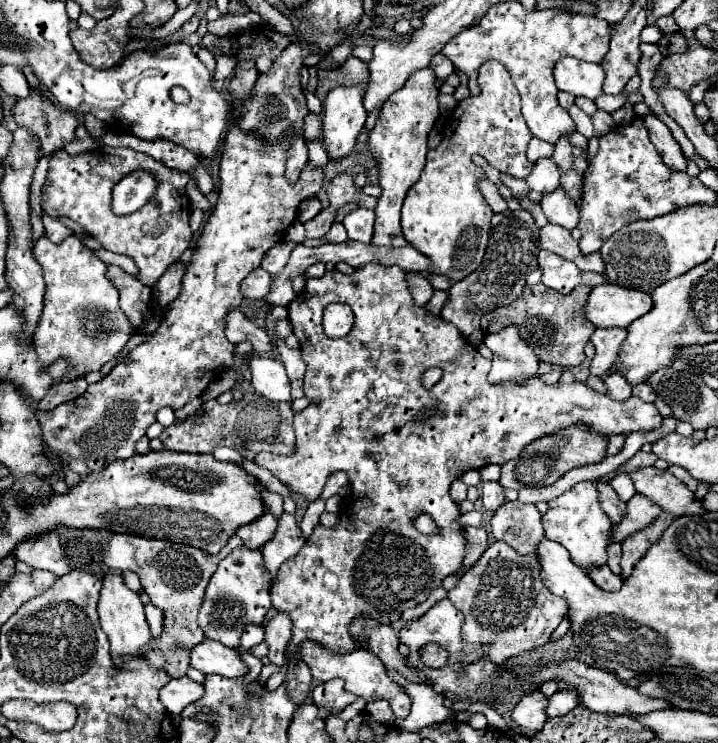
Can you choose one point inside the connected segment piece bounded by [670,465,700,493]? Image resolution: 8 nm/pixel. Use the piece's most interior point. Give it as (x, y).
(682, 474)

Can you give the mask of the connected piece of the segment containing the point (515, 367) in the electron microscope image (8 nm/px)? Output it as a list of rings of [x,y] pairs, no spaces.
[[[516,325],[486,335],[484,345],[494,353],[492,369],[488,375],[490,383],[520,383],[532,377],[538,369],[538,357],[530,343],[520,335],[520,329]]]

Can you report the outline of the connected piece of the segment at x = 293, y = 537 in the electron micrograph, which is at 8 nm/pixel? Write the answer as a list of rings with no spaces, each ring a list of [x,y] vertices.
[[[282,513],[278,517],[278,527],[276,527],[276,533],[272,535],[272,541],[268,541],[262,547],[264,565],[272,573],[272,577],[276,577],[278,567],[284,561],[288,561],[288,559],[298,555],[302,545],[304,545],[304,537],[300,533],[300,527],[298,527],[294,515]]]

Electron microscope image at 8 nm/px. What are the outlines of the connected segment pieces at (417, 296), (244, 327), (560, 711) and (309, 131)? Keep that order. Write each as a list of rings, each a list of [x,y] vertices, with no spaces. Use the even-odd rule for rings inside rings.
[[[408,273],[406,277],[408,277],[408,283],[410,283],[410,293],[414,297],[414,303],[424,307],[430,301],[432,293],[434,293],[430,281],[426,277],[422,277],[422,275],[416,275],[416,273]]]
[[[238,307],[230,309],[226,315],[226,337],[234,345],[240,341],[250,341],[256,353],[268,353],[272,349],[272,339],[266,335],[266,331],[252,323]]]
[[[566,689],[566,691],[558,691],[552,697],[548,697],[548,709],[546,715],[548,717],[558,717],[558,715],[566,715],[568,711],[572,711],[578,705],[578,693],[574,689]]]
[[[308,113],[304,117],[304,127],[302,127],[302,137],[304,141],[316,141],[322,135],[322,117],[318,113]]]

